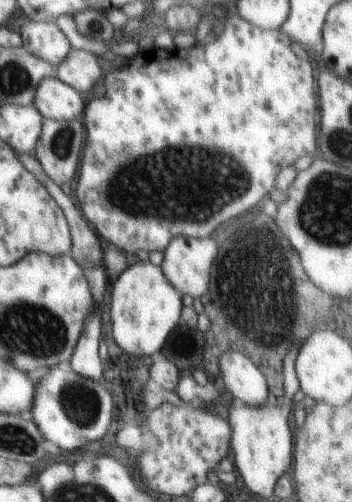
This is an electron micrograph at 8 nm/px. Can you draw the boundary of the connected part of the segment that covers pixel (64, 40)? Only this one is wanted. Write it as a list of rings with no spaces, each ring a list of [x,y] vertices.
[[[30,20],[20,28],[18,34],[24,42],[22,47],[56,68],[72,48],[68,37],[55,22]]]

